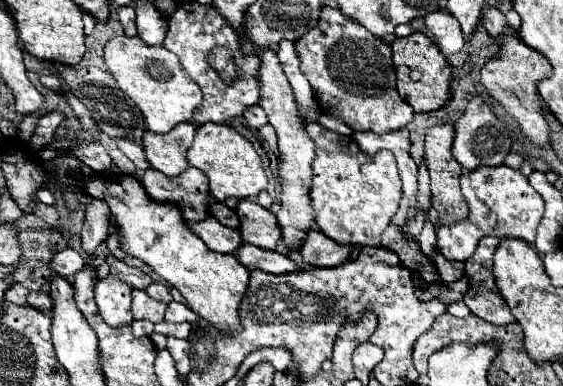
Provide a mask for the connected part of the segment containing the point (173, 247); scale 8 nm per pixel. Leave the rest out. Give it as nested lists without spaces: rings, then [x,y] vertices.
[[[117,173],[113,179],[87,177],[81,187],[91,197],[103,197],[109,207],[115,225],[123,237],[125,253],[147,263],[157,275],[161,275],[169,285],[173,285],[187,301],[187,305],[203,319],[207,319],[221,333],[233,335],[241,331],[239,305],[247,291],[249,271],[237,261],[235,255],[225,255],[211,251],[197,235],[185,229],[181,211],[171,203],[153,201],[139,179],[127,173]]]

